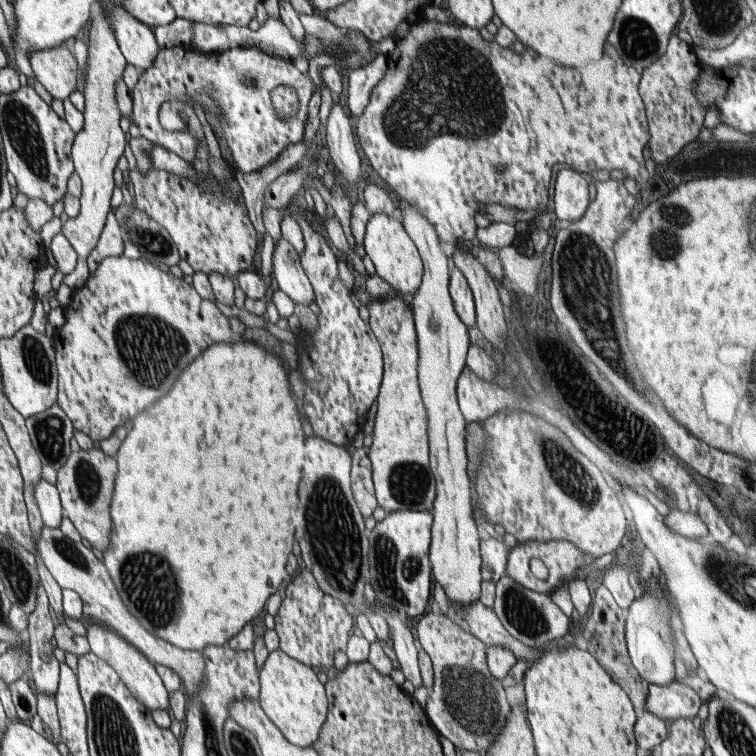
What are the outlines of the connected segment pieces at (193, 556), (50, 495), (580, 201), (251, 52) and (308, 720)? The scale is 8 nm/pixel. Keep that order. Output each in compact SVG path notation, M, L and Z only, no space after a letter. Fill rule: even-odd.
M231 332L229 344L213 344L201 356L181 372L181 380L169 388L161 400L155 400L145 412L135 414L135 418L127 418L121 426L129 428L125 440L117 448L117 474L113 484L113 498L109 502L109 544L101 550L103 566L117 588L117 596L121 596L125 608L133 614L133 618L153 636L185 650L185 652L201 652L209 646L223 646L227 644L245 622L251 622L263 610L263 604L269 594L277 592L279 584L283 582L289 572L285 572L285 556L291 550L293 542L293 524L291 514L295 512L295 486L299 484L299 468L301 468L301 450L303 450L303 432L297 418L295 402L289 394L287 376L281 368L279 358L267 354L257 344L239 338Z
M39 478L35 484L33 484L33 496L35 496L35 504L39 508L39 514L41 514L41 520L43 520L43 528L49 528L49 530L57 530L59 522L61 522L61 508L59 506L59 500L57 498L57 486L45 482L43 478Z
M555 168L553 176L553 216L557 220L575 222L589 206L587 182L569 168Z
M191 46L163 48L157 52L153 66L147 72L143 72L137 80L137 84L133 86L133 90L129 90L129 96L133 100L133 112L129 118L129 122L131 122L129 136L143 136L143 138L151 140L155 146L161 146L191 164L197 158L201 140L197 140L189 128L165 130L163 126L159 126L159 108L169 102L181 102L181 104L187 104L193 110L197 110L197 114L201 118L205 114L215 116L215 120L219 122L219 128L223 132L223 144L227 146L231 162L235 164L235 172L257 172L261 166L275 162L277 154L283 148L287 148L289 144L297 144L301 140L303 120L307 114L307 102L309 102L311 94L313 94L313 82L307 78L307 74L301 74L293 64L289 64L281 56L265 54L255 48L227 48L223 52L197 52ZM279 86L291 88L293 94L297 96L295 114L287 114L287 116L277 114L277 108L273 106L273 100L271 100L271 92Z
M277 648L269 652L265 664L259 666L259 684L261 690L257 700L273 726L277 726L277 730L281 730L281 734L285 734L293 746L309 748L315 744L321 728L325 726L329 700L325 700L327 694L323 694L323 684L317 680L311 666L301 664Z

